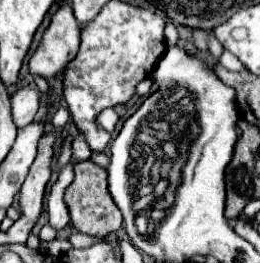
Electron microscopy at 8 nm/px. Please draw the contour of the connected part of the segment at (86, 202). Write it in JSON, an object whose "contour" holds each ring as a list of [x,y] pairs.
{"contour":[[[83,161],[75,165],[75,179],[65,191],[65,203],[71,211],[71,225],[85,235],[107,239],[109,233],[119,231],[123,225],[123,215],[113,203],[107,189],[107,171],[93,161]]]}

